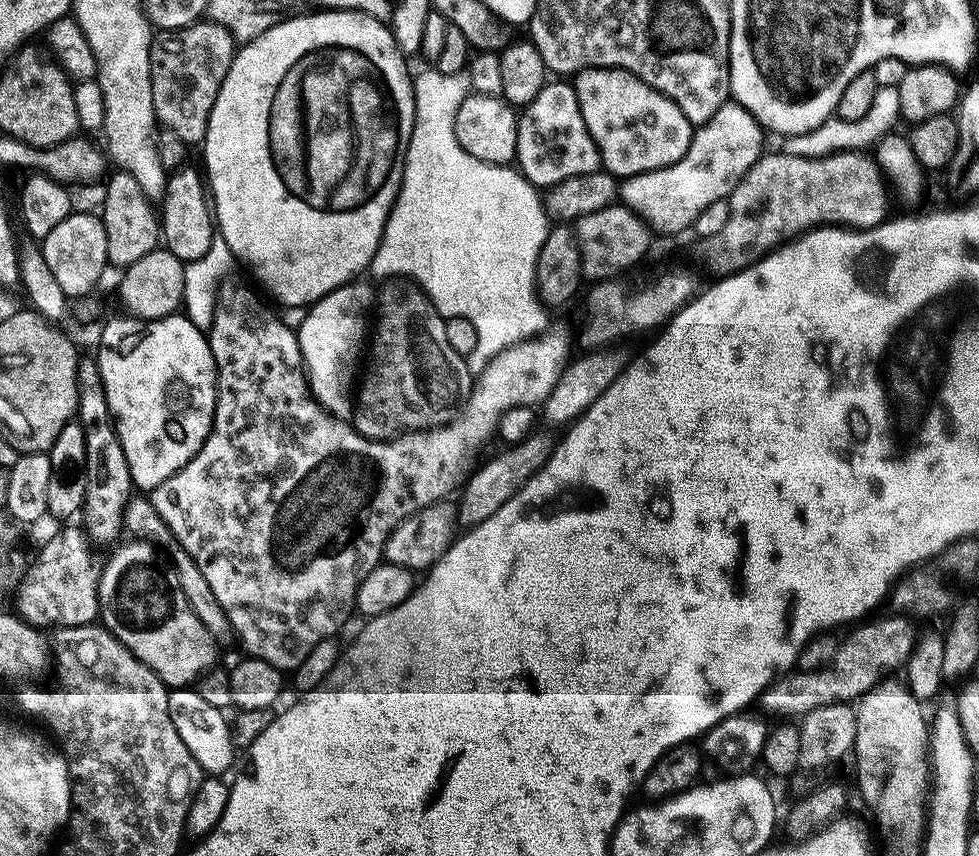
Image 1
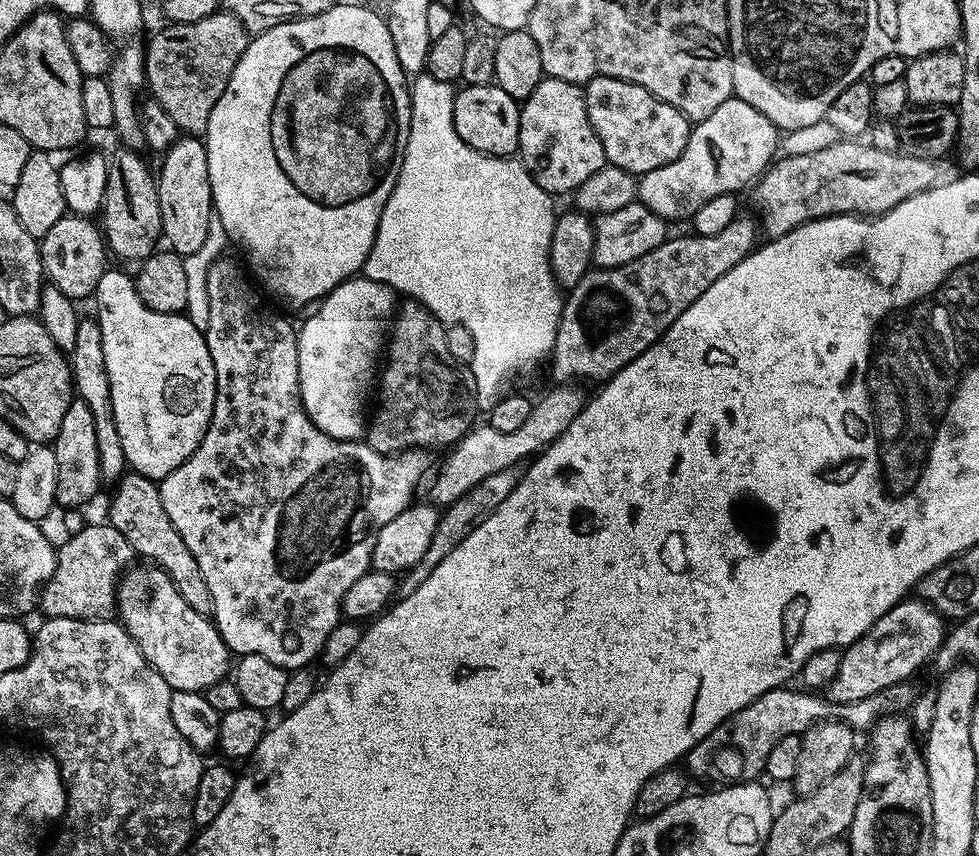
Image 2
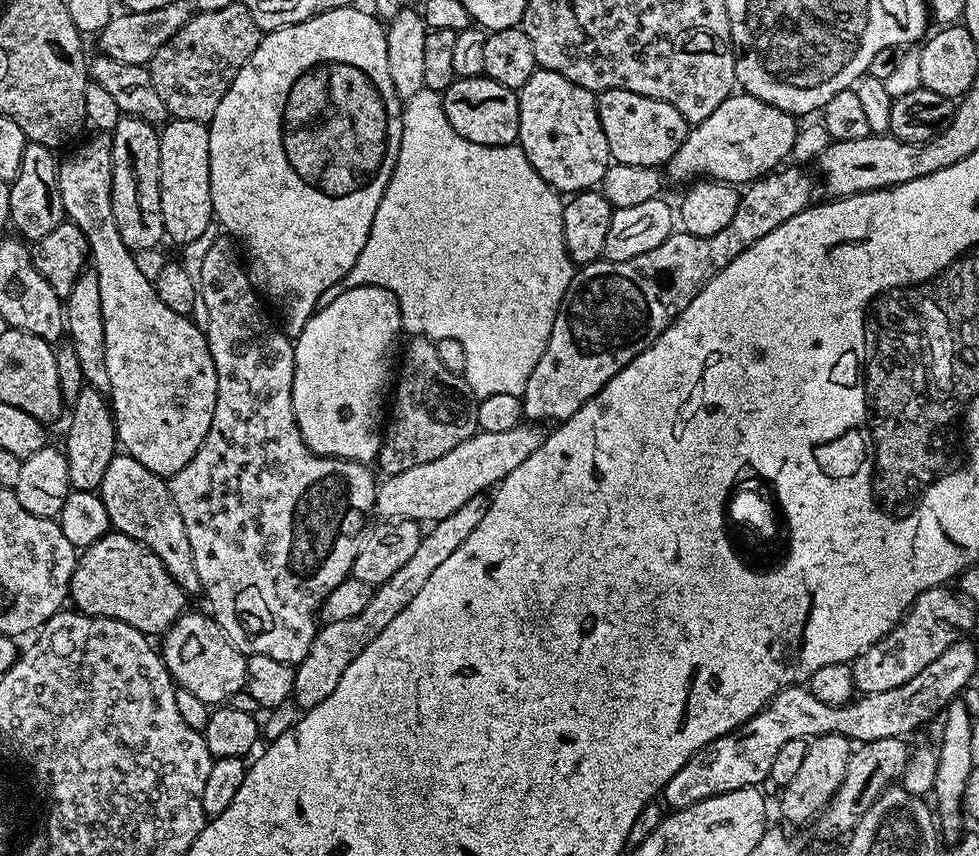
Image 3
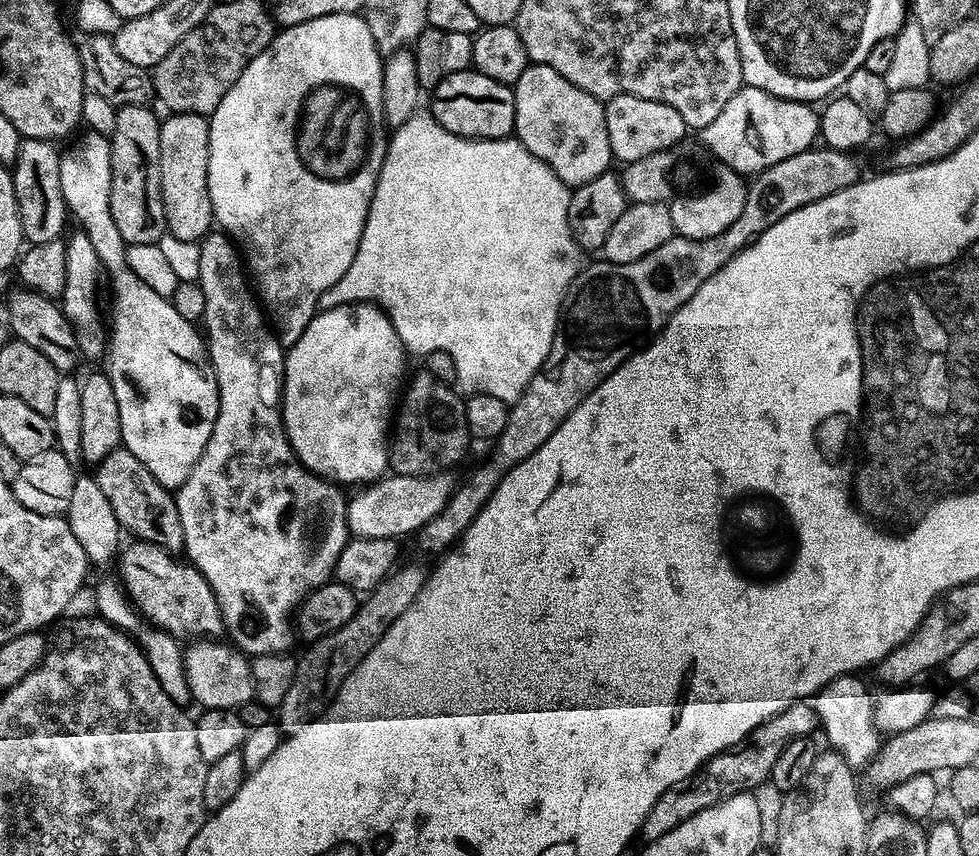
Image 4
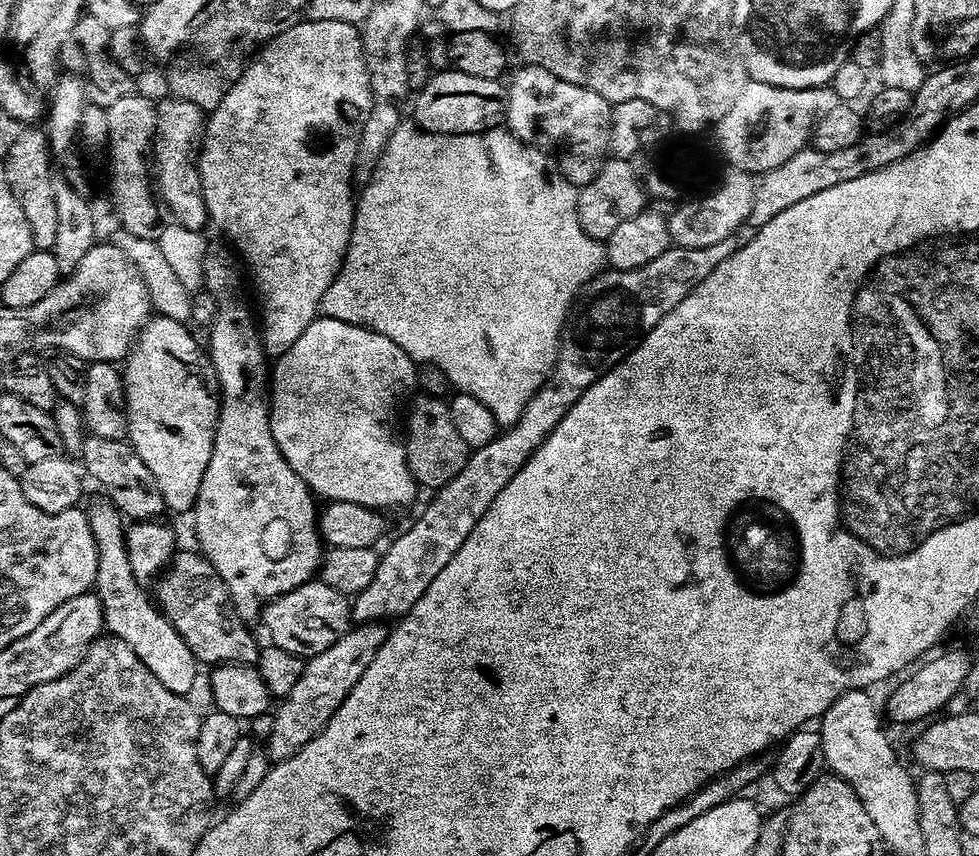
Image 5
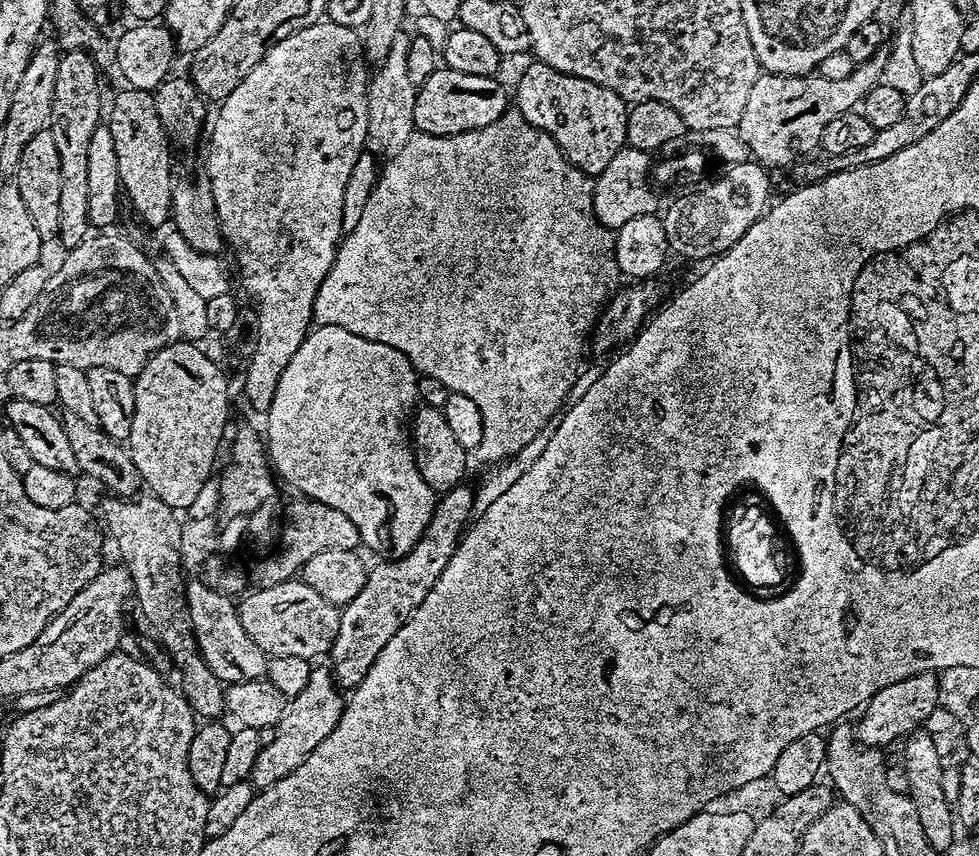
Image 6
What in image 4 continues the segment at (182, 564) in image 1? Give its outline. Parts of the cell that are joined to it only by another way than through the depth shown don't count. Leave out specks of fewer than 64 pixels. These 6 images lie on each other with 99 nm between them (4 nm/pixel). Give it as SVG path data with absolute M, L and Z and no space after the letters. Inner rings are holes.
M121 446L106 454L106 458L95 465L94 478L98 482L98 490L110 498L110 510L114 510L114 518L118 518L127 535L129 532L137 541L157 544L173 554L183 553L182 518L178 518L175 495L164 488L150 470L146 470L146 466L142 466L128 448Z

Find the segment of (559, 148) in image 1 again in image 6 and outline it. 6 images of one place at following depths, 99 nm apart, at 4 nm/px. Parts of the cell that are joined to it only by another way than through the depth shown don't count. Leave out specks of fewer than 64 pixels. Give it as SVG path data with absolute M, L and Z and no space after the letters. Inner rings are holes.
M532 62L521 74L516 92L514 88L514 108L522 114L522 118L526 118L526 122L530 122L530 126L550 134L575 168L593 178L610 166L610 158L625 147L628 139L626 122L629 105L614 94L614 90L586 82L586 78L562 74L539 62Z

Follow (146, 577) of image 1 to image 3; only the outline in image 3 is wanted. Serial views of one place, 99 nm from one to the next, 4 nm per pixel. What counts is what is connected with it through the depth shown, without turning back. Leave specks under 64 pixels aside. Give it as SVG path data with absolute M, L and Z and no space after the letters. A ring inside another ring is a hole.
M185 611L163 633L164 665L179 687L201 699L209 706L220 706L231 701L235 692L241 691L246 684L246 666L248 656L237 650L230 642L220 625L211 615L203 616L200 612Z

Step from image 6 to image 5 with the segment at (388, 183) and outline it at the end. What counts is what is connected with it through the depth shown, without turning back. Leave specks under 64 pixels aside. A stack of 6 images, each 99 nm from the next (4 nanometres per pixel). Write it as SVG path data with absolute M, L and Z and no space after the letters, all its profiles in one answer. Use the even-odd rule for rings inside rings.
M402 126L394 134L394 138L390 142L390 146L386 148L382 154L382 158L378 162L378 166L372 171L371 180L363 185L364 193L359 193L358 199L354 204L354 215L352 217L352 233L350 234L350 242L348 249L344 255L344 265L340 268L340 273L334 278L334 282L330 282L326 294L322 294L322 302L320 303L319 315L325 320L341 320L342 322L350 322L351 324L361 324L363 328L372 328L378 334L386 334L386 338L390 338L390 342L398 342L398 346L402 346L402 350L406 350L406 354L412 360L423 364L433 364L440 367L446 374L446 378L450 378L453 389L470 394L474 398L478 398L478 402L486 402L486 406L490 406L490 412L494 414L497 425L507 426L518 422L518 418L522 414L522 410L526 410L526 404L534 398L537 390L548 380L548 375L552 373L552 369L556 366L556 355L560 353L560 338L566 328L566 321L570 315L570 309L573 307L574 301L579 297L583 288L586 287L591 280L606 268L606 248L601 241L590 238L590 234L586 234L582 230L582 226L578 222L578 188L577 185L571 184L555 163L550 159L547 152L540 151L539 148L523 141L512 135L508 130L493 130L491 132L475 132L474 134L462 134L461 136L442 136L438 132L425 132L419 127Z

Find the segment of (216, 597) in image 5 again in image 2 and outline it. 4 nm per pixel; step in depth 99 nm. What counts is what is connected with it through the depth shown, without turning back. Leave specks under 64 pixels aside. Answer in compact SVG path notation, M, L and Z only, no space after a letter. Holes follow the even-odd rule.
M92 522L85 523L84 529L80 532L71 533L67 539L68 541L66 541L64 545L62 543L59 545L54 574L40 590L38 597L39 611L44 611L45 613L43 615L48 618L74 618L75 620L113 619L114 613L116 612L116 585L120 583L122 573L133 563L134 560L134 553L130 546L130 542L126 542L126 538L122 538L122 534L118 534L118 530L114 530L114 526L107 522L101 522L101 524L92 524Z

